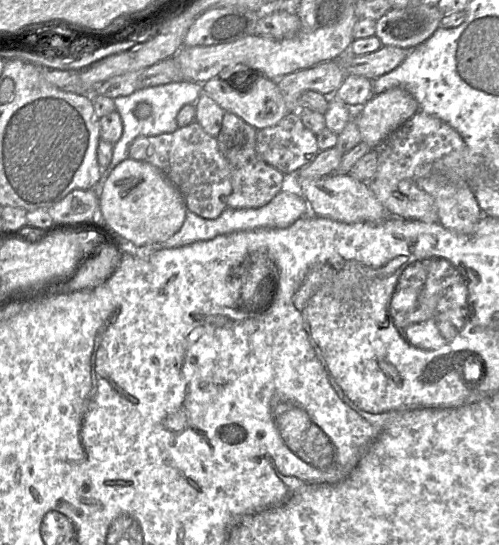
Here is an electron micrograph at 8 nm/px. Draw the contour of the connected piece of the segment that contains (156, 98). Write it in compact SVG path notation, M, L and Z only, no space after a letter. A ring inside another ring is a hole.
M183 80L180 82L171 82L158 86L138 89L128 96L120 96L114 99L116 110L121 116L123 123L123 133L121 138L113 145L113 156L109 166L102 170L102 177L99 182L91 189L100 199L104 183L113 169L123 160L129 157L130 144L139 136L157 136L165 133L171 133L177 130L177 114L180 109L187 105L193 104L198 99L202 89L202 84ZM139 103L149 104L151 114L146 119L139 119L134 114L134 109Z

